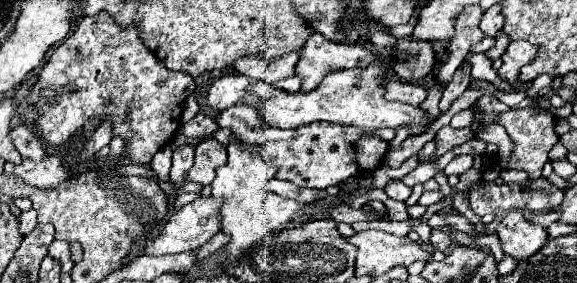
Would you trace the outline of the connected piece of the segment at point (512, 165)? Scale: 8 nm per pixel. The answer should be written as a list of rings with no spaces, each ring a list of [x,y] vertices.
[[[532,105],[524,109],[510,109],[506,113],[498,113],[498,119],[494,121],[502,127],[506,127],[506,133],[510,135],[514,143],[514,151],[508,161],[508,169],[524,169],[530,179],[536,179],[542,175],[542,167],[548,161],[548,151],[558,143],[558,135],[554,131],[556,117],[550,111],[536,111]]]

